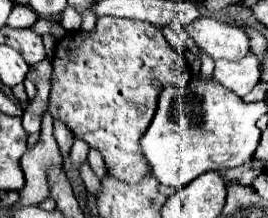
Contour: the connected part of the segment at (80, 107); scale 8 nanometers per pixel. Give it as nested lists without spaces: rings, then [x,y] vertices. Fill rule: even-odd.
[[[103,16],[93,32],[71,32],[57,42],[51,76],[49,112],[63,120],[75,136],[97,148],[115,178],[139,182],[149,174],[139,140],[157,112],[157,98],[165,86],[185,88],[191,66],[171,48],[153,24]]]

